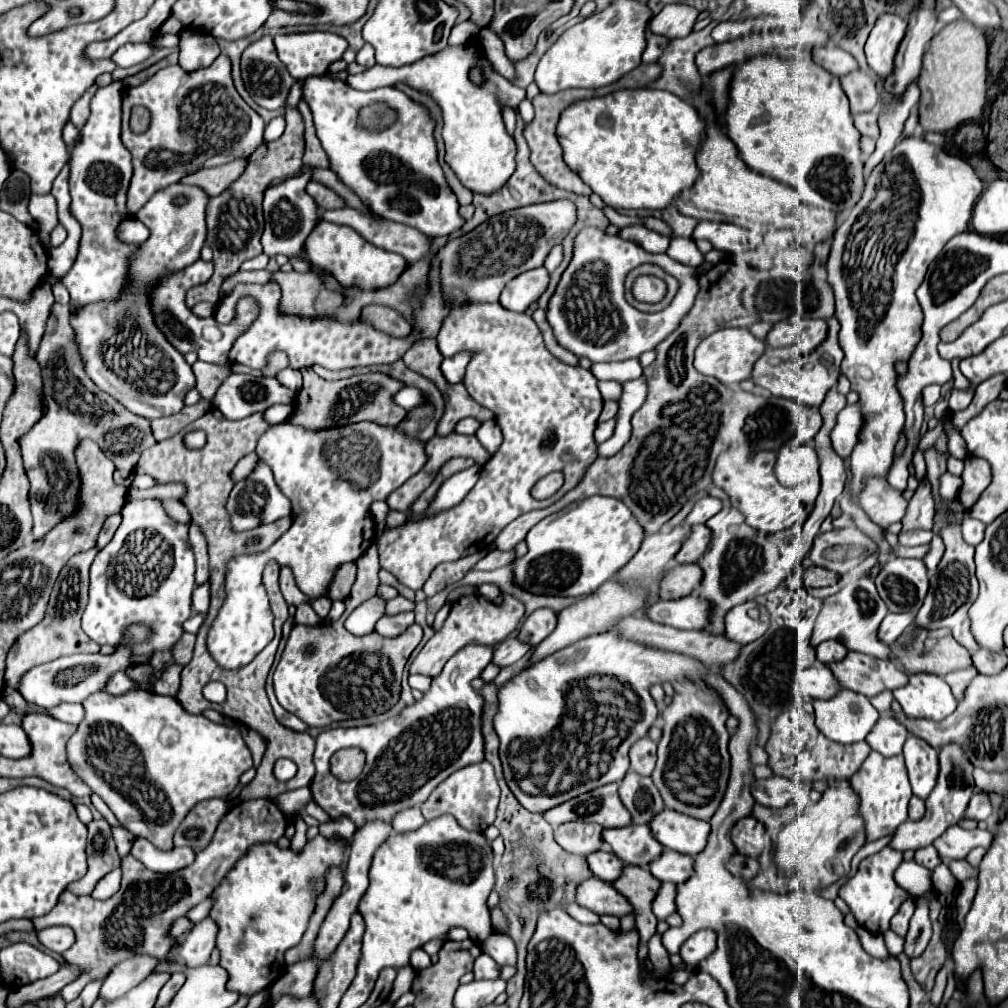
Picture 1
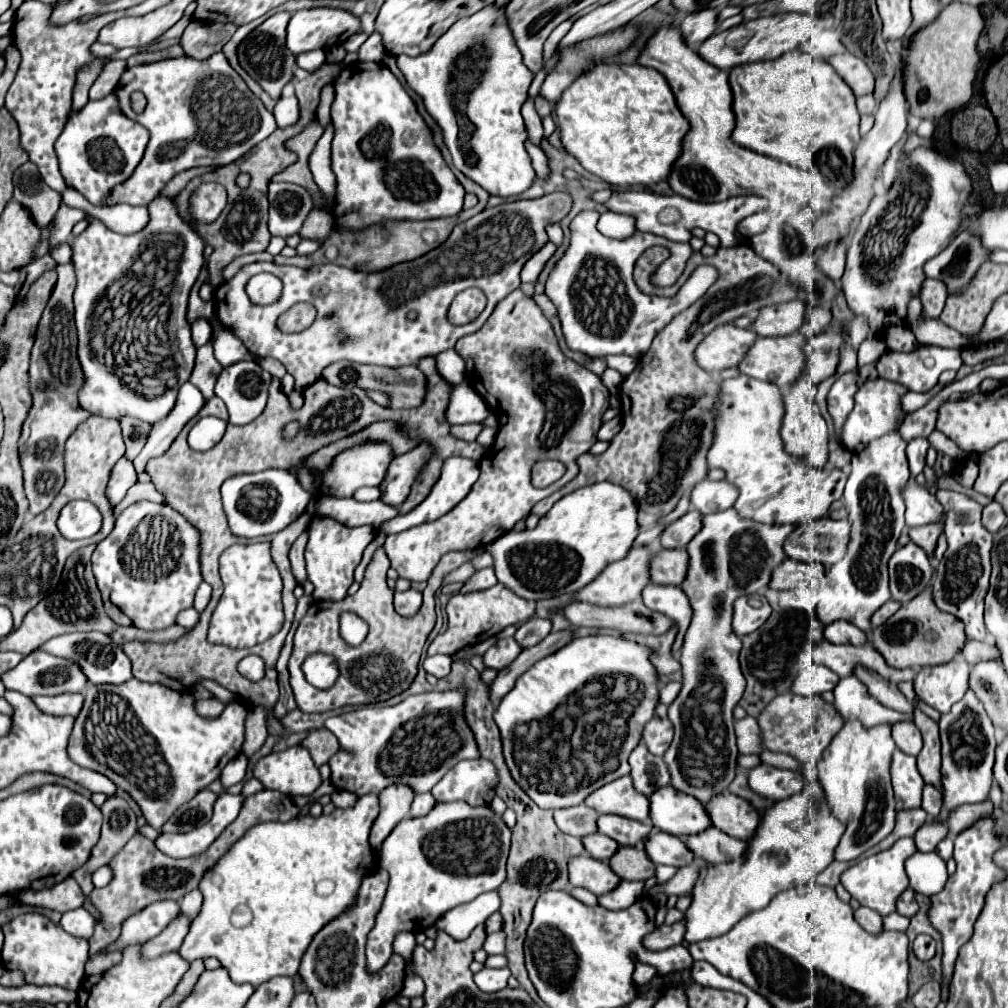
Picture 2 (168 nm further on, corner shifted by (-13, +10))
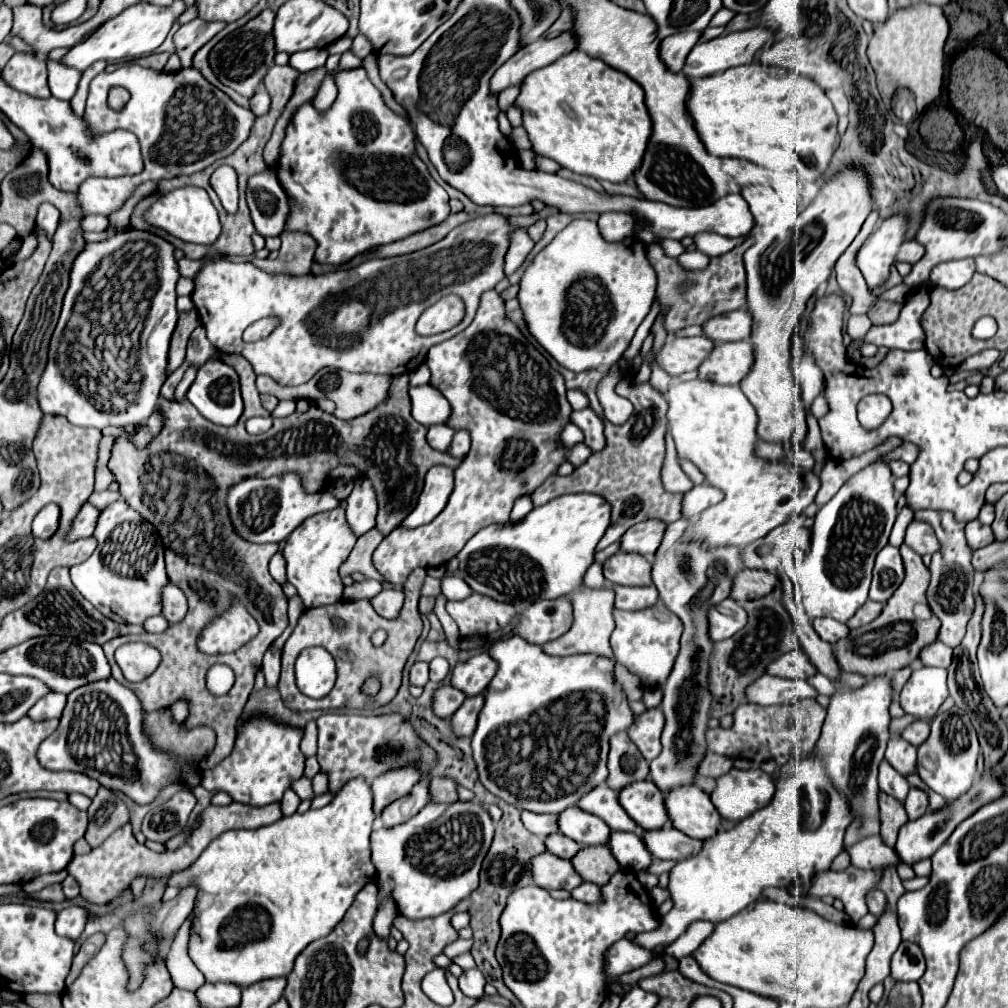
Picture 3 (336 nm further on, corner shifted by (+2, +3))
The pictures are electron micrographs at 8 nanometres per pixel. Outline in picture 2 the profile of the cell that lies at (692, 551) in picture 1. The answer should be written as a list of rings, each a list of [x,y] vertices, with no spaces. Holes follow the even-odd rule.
[[[697,510],[687,512],[685,516],[677,518],[675,522],[671,522],[659,536],[659,542],[663,548],[671,546],[671,548],[685,548],[687,542],[699,532],[701,526],[701,514]]]

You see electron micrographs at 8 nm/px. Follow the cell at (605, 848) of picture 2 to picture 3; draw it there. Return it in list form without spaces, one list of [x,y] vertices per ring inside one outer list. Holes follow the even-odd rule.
[[[556,833],[556,835],[550,835],[546,837],[546,847],[550,853],[562,857],[562,859],[572,859],[582,847],[576,845],[576,841],[564,837],[562,833]]]

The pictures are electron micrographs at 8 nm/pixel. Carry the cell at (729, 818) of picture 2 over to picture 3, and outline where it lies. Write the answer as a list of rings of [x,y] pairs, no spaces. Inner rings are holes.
[[[696,785],[668,791],[664,803],[672,825],[688,837],[706,841],[720,829],[720,813],[712,805],[710,795]]]

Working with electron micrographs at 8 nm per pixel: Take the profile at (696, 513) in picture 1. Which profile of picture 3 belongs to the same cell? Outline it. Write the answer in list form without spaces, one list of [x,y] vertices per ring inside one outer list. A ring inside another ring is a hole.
[[[708,483],[696,485],[696,487],[692,487],[690,491],[684,493],[684,499],[682,499],[682,515],[686,519],[694,519],[704,509],[720,503],[722,497],[724,497],[724,493],[720,493],[720,489],[716,489],[714,485],[708,485]]]

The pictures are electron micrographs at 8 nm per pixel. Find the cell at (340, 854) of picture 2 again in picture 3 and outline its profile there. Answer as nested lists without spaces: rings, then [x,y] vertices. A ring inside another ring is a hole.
[[[362,777],[348,781],[340,793],[334,795],[334,799],[322,807],[322,809],[310,809],[304,815],[294,813],[290,817],[282,817],[280,821],[268,825],[268,827],[258,827],[258,829],[238,829],[238,831],[226,831],[222,833],[218,839],[212,841],[212,845],[208,845],[204,849],[204,853],[198,857],[198,861],[194,865],[190,865],[188,869],[174,873],[168,879],[168,885],[184,889],[184,885],[188,885],[188,881],[196,881],[196,905],[192,909],[192,927],[190,927],[190,941],[188,941],[188,955],[194,961],[194,965],[204,973],[208,983],[232,983],[238,987],[248,987],[254,985],[258,981],[264,979],[272,979],[272,977],[286,977],[292,971],[294,959],[296,955],[312,941],[326,937],[336,923],[340,923],[340,919],[344,917],[344,913],[348,911],[348,907],[354,901],[354,895],[368,883],[374,879],[374,865],[370,861],[370,833],[372,833],[372,823],[374,823],[374,811],[372,811],[372,793],[370,793],[370,783],[364,781]]]

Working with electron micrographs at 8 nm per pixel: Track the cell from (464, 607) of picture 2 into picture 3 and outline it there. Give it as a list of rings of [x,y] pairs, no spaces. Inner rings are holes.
[[[472,593],[464,601],[446,601],[448,613],[454,617],[460,629],[460,637],[470,635],[492,635],[498,629],[508,627],[518,615],[516,607],[508,603],[492,601],[480,593]]]

